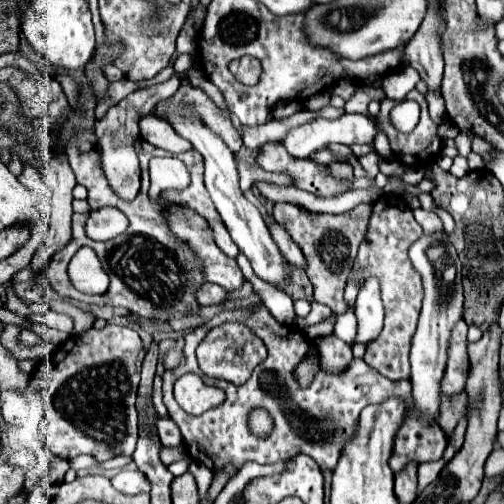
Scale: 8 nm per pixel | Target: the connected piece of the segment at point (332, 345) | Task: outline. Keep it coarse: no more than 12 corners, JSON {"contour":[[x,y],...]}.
{"contour":[[319,337],[321,367],[341,373],[353,361],[351,345]]}

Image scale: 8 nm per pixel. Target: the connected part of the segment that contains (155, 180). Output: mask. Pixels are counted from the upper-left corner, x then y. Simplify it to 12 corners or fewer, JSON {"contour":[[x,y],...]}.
{"contour":[[177,157],[149,161],[149,197],[159,201],[167,191],[191,183]]}

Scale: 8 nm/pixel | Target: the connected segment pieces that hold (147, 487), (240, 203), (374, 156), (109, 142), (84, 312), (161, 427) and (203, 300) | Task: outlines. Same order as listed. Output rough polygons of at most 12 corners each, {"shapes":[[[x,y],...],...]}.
{"shapes":[[[119,471],[113,487],[127,495],[149,493],[151,483],[141,471]],[[181,107],[173,129],[205,159],[207,187],[255,275],[291,283],[291,265],[239,189],[229,147]],[[377,151],[361,157],[363,169],[369,179],[379,173],[379,163],[389,161]],[[181,77],[139,89],[95,121],[105,177],[115,193],[139,191],[133,143],[139,119],[171,97]],[[63,299],[51,301],[51,309],[73,317],[73,335],[93,327],[95,315]],[[173,419],[157,421],[159,439],[165,447],[181,445],[181,431]],[[205,283],[197,295],[199,305],[223,305],[227,291]]]}

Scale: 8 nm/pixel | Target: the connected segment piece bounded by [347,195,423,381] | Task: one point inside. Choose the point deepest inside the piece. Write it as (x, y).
(392, 230)

